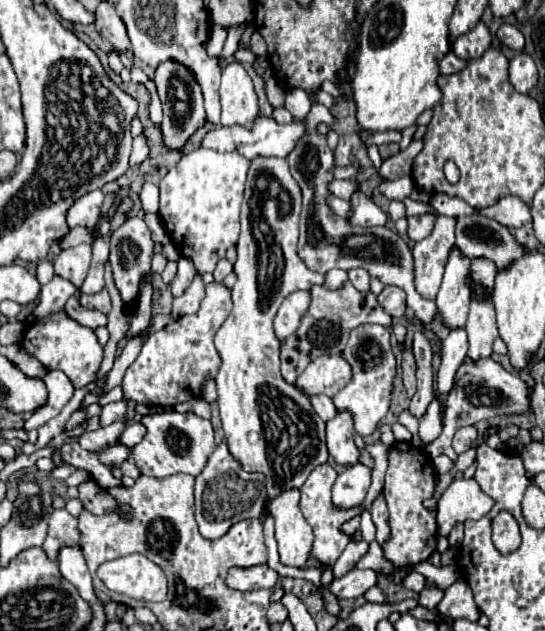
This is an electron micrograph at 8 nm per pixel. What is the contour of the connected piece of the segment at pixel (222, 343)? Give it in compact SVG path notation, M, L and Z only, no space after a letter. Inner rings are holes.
M254 158L248 170L246 192L242 200L242 232L238 240L238 260L234 264L238 280L232 288L234 310L220 326L214 340L222 356L222 366L216 374L216 386L220 420L224 436L228 440L228 450L242 466L242 470L260 472L266 476L266 502L274 500L284 490L300 488L306 482L308 474L314 470L314 466L324 464L328 460L324 438L326 424L314 412L310 398L306 394L300 394L280 376L280 342L272 328L272 320L288 294L296 290L310 290L314 284L324 284L324 276L308 270L296 254L300 210L302 192L288 170L288 162L284 158Z

